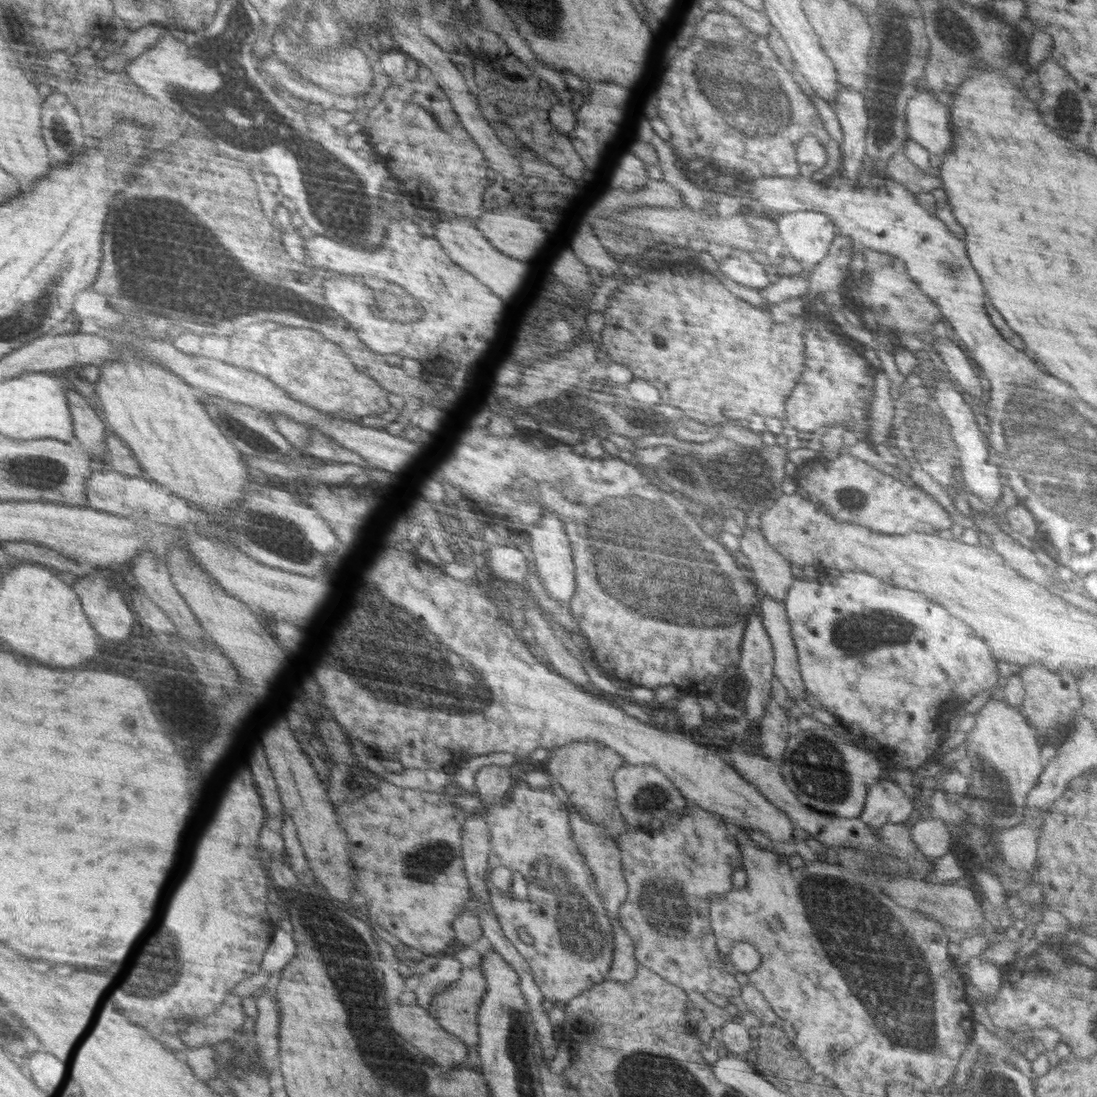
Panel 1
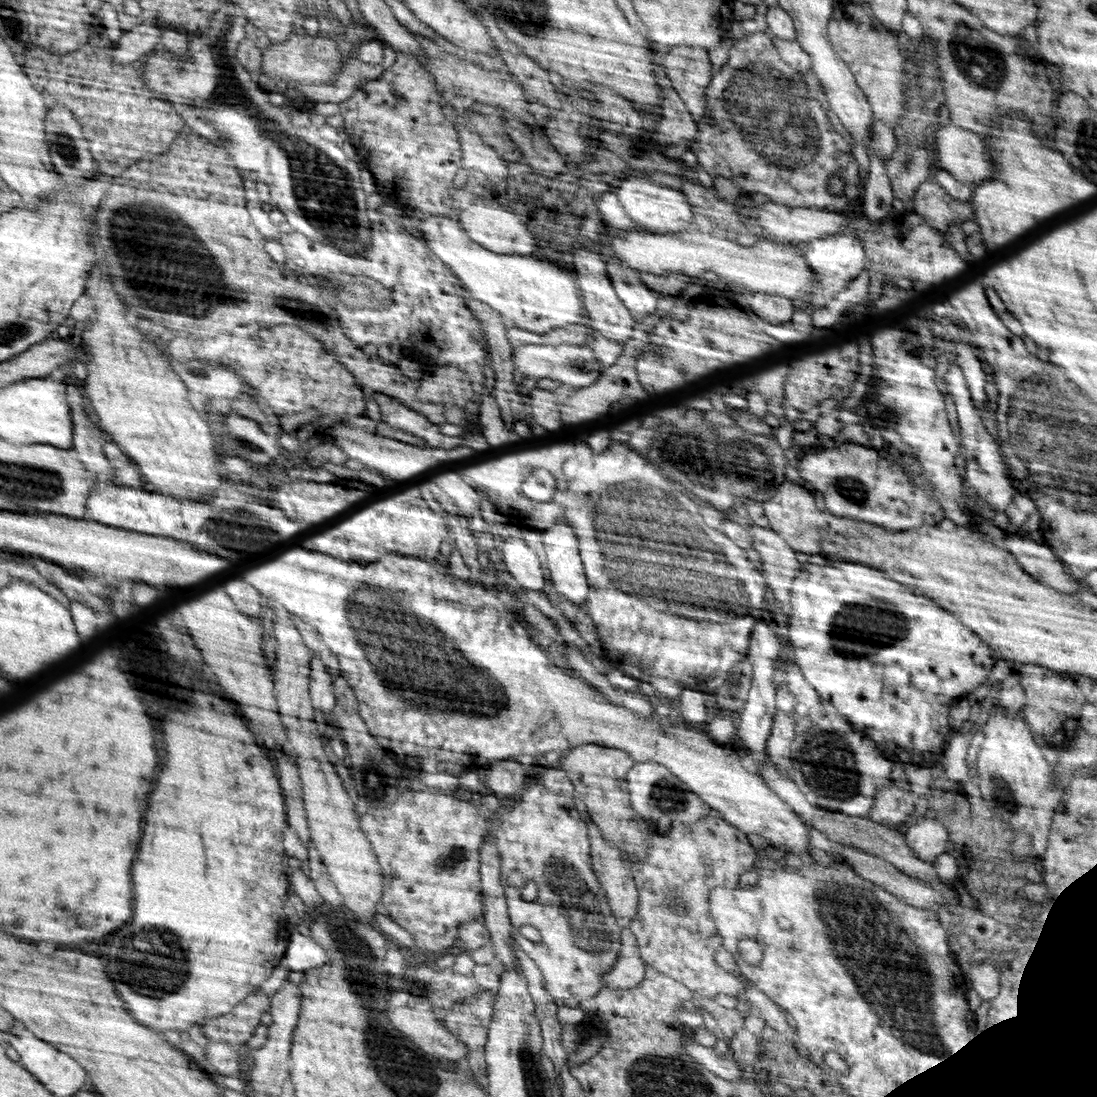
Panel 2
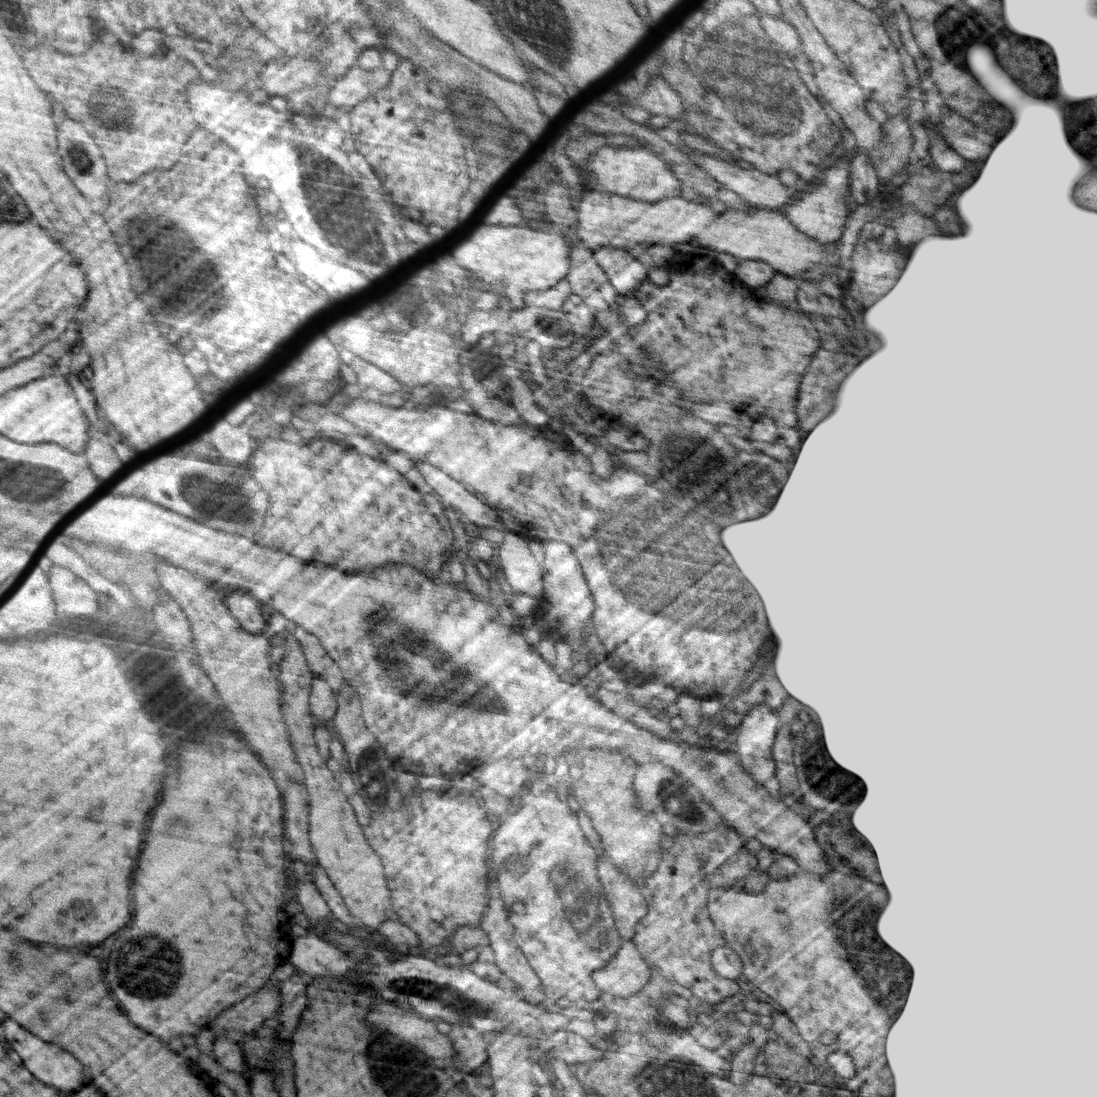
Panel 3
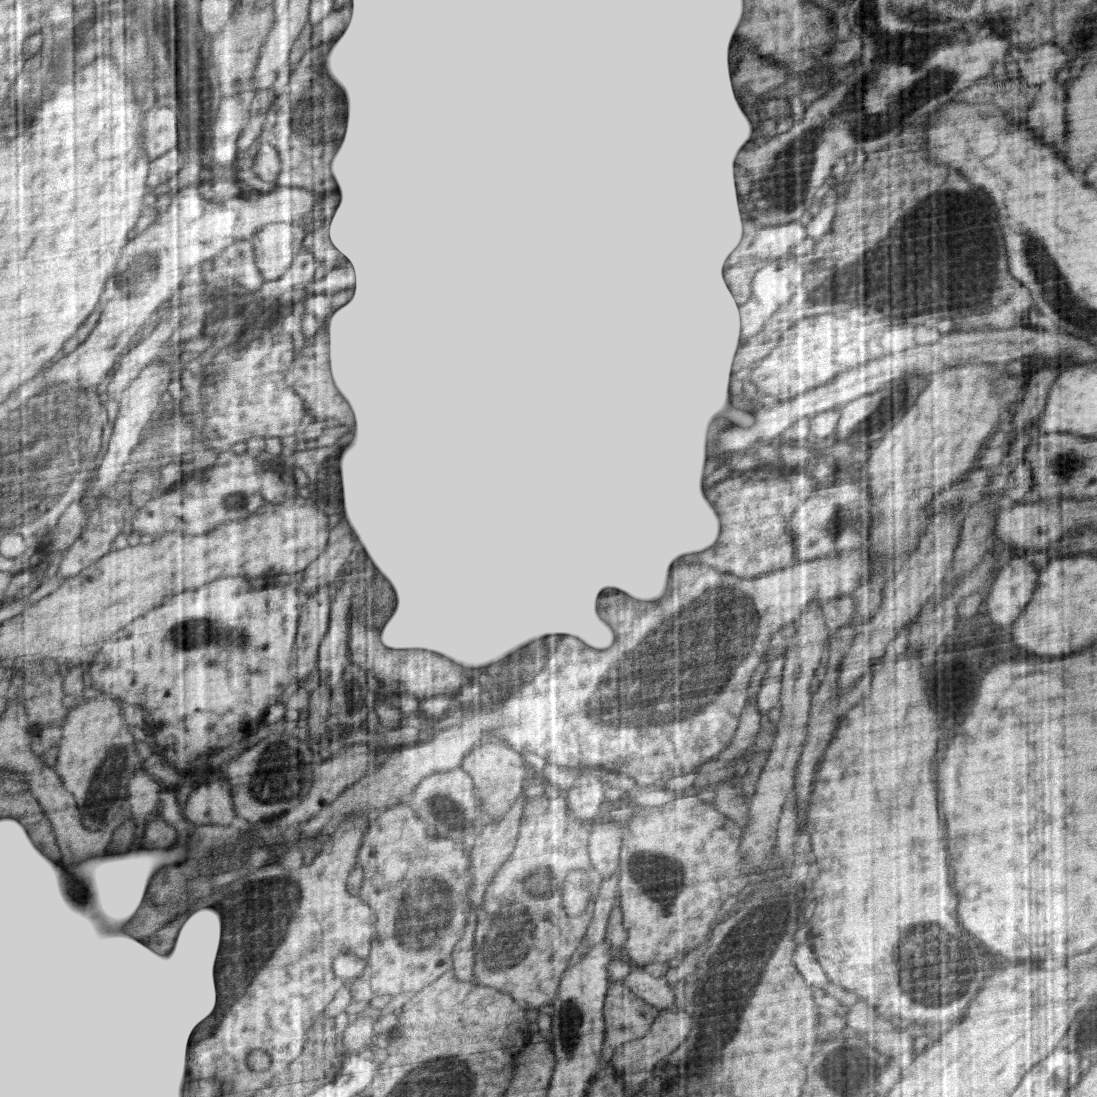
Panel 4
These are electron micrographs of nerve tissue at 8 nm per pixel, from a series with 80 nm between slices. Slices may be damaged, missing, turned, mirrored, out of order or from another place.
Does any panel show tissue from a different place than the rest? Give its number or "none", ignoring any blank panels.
none

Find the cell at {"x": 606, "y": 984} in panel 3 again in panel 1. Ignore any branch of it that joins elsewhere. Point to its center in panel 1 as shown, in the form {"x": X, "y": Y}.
{"x": 625, "y": 968}

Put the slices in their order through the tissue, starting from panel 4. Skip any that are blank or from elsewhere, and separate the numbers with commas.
4, 1, 2, 3

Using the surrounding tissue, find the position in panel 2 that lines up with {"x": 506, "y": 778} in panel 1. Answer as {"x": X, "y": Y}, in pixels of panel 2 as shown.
{"x": 521, "y": 781}

